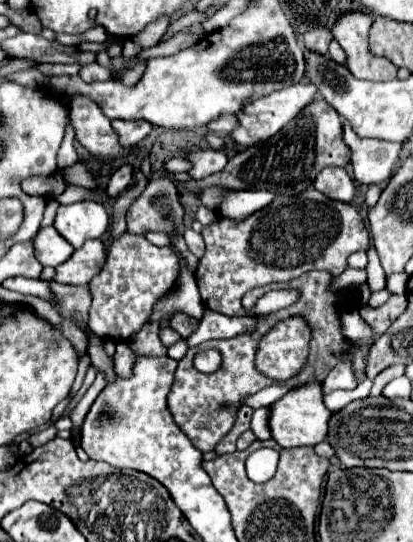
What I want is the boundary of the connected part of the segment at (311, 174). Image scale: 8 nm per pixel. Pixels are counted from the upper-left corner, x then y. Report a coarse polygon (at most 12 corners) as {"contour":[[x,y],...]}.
{"contour":[[317,99],[225,171],[181,181],[299,195],[349,167],[341,115]]}

